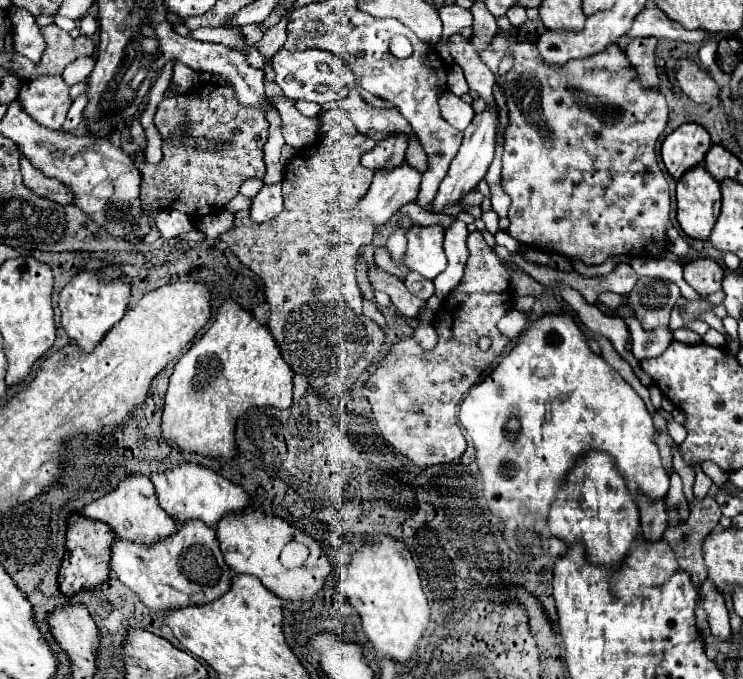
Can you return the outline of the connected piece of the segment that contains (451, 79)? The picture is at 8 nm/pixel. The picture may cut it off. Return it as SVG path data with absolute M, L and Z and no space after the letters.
M457 64L447 65L447 86L449 91L458 97L469 93L469 86L466 82L464 72Z

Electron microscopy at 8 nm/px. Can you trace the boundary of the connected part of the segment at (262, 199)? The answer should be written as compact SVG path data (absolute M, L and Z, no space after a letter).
M282 183L265 185L250 208L250 218L254 223L263 223L277 215L283 209Z

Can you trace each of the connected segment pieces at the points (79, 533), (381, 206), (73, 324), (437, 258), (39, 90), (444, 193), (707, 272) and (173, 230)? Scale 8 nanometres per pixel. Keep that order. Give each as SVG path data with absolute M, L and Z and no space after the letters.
M71 515L67 543L65 543L65 559L59 569L59 589L67 597L75 597L85 589L99 589L109 583L109 565L111 565L111 547L115 543L115 533L99 521L91 521L81 515Z
M403 163L403 167L397 167L395 171L375 173L371 189L363 199L357 201L357 209L365 213L377 229L385 225L403 205L417 201L419 185L419 171L411 171L407 163Z
M81 271L63 287L59 293L59 309L61 309L61 325L69 339L83 351L91 353L99 341L111 331L115 323L121 321L121 317L127 311L129 303L129 283L125 279L115 279L111 283L103 283L95 271Z
M413 227L407 245L407 267L419 271L427 279L435 279L447 269L447 257L443 253L443 227Z
M39 77L23 83L19 89L19 103L31 119L47 129L61 129L67 109L71 107L69 85L63 77Z
M487 105L485 111L477 113L475 119L471 121L471 125L465 129L463 135L463 143L459 149L459 155L455 155L455 159L451 161L449 173L445 175L445 179L439 185L439 191L435 195L433 201L433 209L431 213L443 213L445 207L457 203L459 199L463 199L471 189L477 187L477 183L485 177L491 161L493 161L493 151L495 151L495 133L497 133L497 107L495 105Z
M697 259L683 267L683 275L685 275L685 281L699 295L711 295L721 289L721 279L725 275L725 269L713 259Z
M163 209L157 219L155 219L157 229L161 231L161 237L173 239L181 233L187 233L193 229L193 219L189 215L183 215L181 211L175 209Z

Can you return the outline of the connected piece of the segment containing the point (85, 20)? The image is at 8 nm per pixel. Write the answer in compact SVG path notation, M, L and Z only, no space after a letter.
M87 15L80 20L79 29L83 35L91 36L97 32L99 27L98 21L92 15Z

